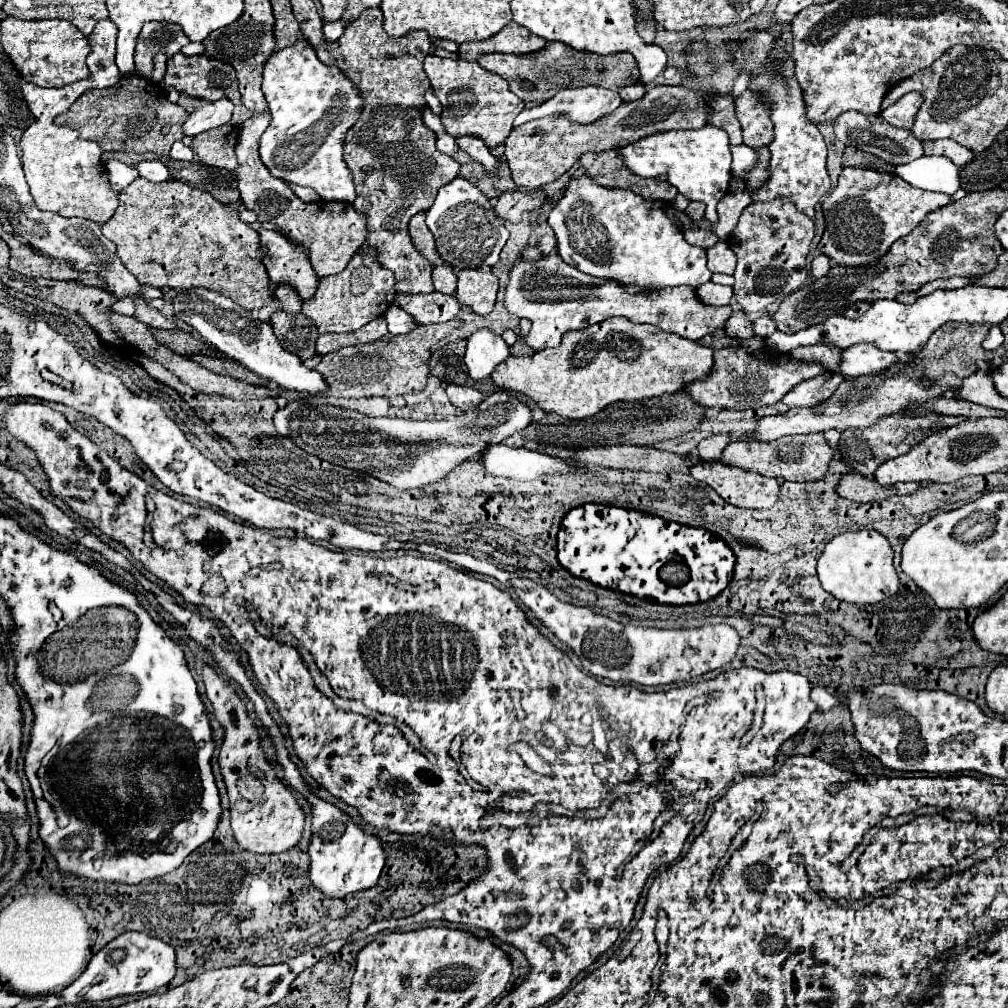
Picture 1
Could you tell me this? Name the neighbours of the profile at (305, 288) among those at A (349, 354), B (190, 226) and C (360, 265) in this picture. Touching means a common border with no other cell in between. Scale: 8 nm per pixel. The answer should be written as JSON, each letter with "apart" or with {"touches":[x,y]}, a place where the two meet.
{"A":"apart","B":{"touches":[262,260]},"C":{"touches":[314,292]}}

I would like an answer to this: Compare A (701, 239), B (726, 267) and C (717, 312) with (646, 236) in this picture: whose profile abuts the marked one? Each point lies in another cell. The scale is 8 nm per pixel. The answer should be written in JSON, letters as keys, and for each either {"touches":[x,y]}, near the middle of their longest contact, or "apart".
{"A":{"touches":[692,245]},"B":{"touches":[706,262]},"C":{"touches":[640,290]}}

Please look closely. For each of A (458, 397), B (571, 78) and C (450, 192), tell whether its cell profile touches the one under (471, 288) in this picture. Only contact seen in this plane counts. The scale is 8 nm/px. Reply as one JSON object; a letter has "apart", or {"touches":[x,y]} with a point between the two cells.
{"A":"apart","B":"apart","C":{"touches":[473,269]}}

